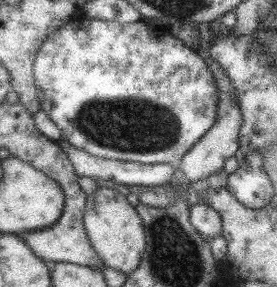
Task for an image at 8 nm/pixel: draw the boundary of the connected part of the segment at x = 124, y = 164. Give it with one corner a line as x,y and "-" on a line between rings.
62,138
56,140
58,146
72,163
76,176
89,176
93,180
111,180
118,184
134,186
158,186
173,181
175,175
171,164
144,165
140,162
112,160
88,154
86,151
74,148

